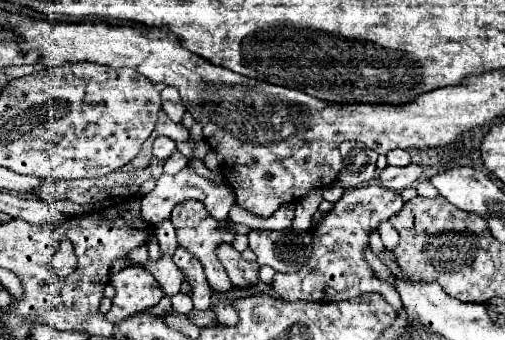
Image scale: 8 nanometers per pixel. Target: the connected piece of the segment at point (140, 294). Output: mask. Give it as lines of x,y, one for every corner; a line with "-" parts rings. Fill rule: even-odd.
127,267
119,273
113,273
111,285
117,291
113,307
105,315
111,323
119,323
129,315
155,307
164,296
155,277
143,267

